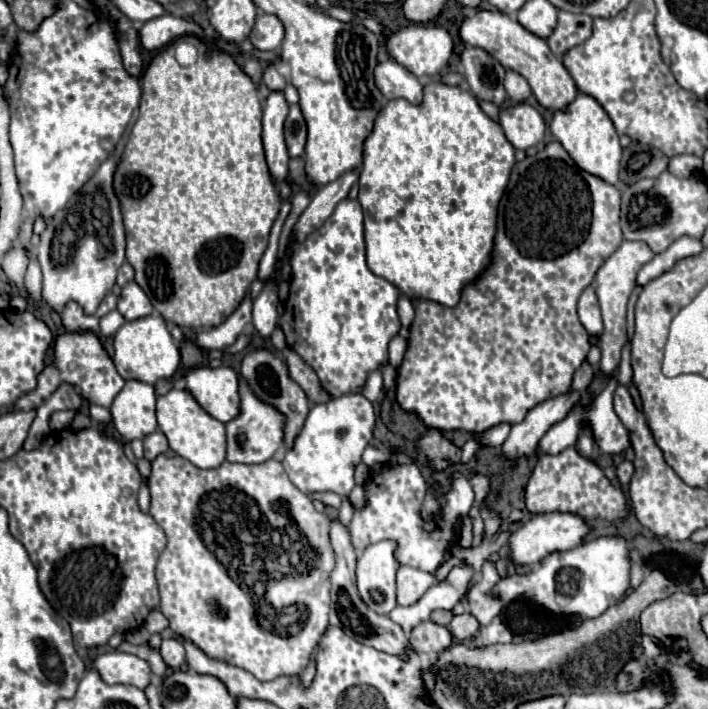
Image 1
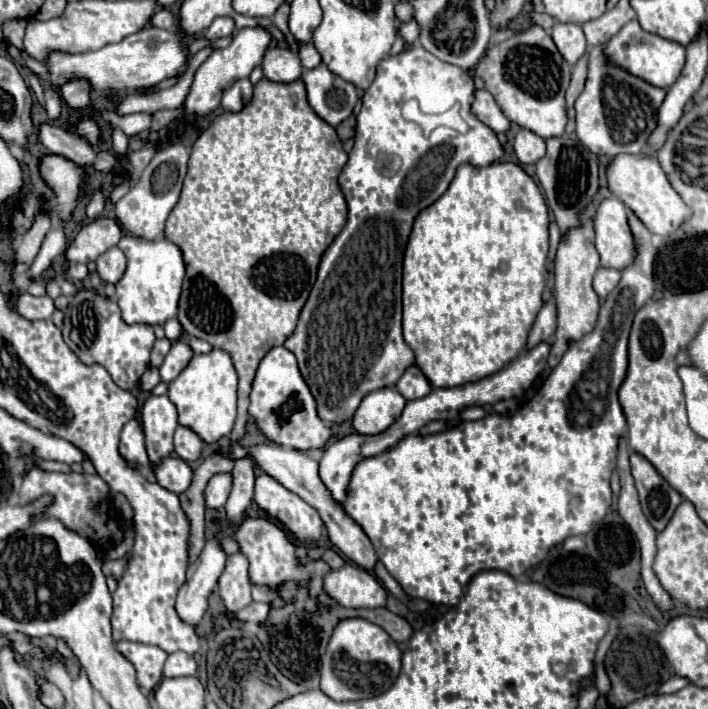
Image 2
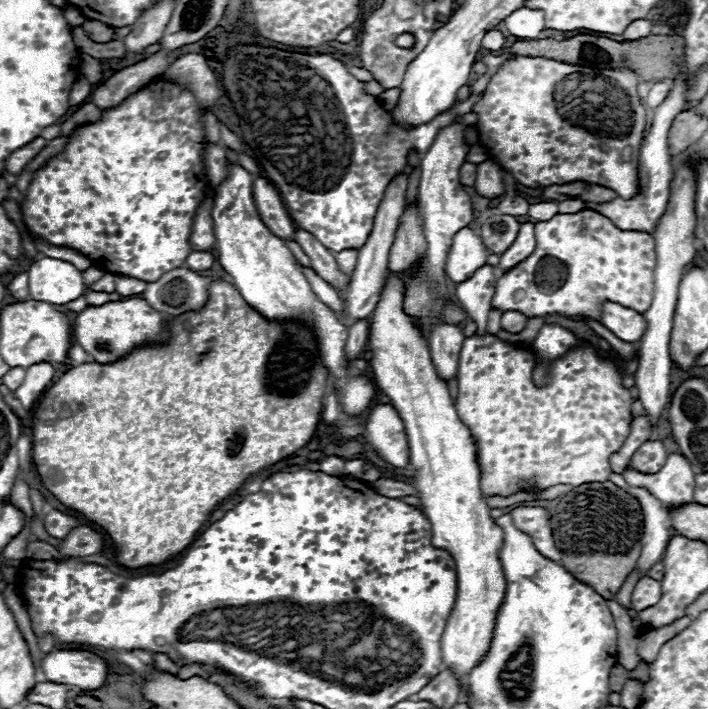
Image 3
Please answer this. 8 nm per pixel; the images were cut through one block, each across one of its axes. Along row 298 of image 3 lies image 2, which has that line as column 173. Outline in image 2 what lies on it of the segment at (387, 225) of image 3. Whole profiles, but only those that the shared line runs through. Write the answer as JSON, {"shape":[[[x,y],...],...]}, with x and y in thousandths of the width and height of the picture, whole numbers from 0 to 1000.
{"shape":[[[254,477],[249,482],[243,482],[243,491],[237,496],[237,502],[232,505],[232,513],[226,516],[226,530],[232,539],[243,539],[268,511],[268,505],[274,502],[271,491],[266,488],[263,477]]]}

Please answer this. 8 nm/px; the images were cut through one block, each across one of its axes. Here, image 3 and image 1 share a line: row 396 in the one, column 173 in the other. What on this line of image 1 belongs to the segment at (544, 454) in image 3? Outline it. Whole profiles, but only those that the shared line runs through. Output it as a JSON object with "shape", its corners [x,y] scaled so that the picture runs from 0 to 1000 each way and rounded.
{"shape":[[[223,643],[223,649],[215,652],[215,669],[209,674],[209,688],[215,697],[215,714],[212,728],[229,742],[234,750],[234,773],[229,776],[220,798],[220,818],[226,829],[226,863],[237,872],[240,886],[254,894],[263,903],[271,903],[291,925],[299,931],[311,931],[336,942],[350,945],[364,959],[387,959],[393,953],[421,953],[424,945],[435,937],[438,922],[452,906],[452,897],[463,880],[463,860],[466,860],[466,807],[472,804],[472,776],[466,767],[466,731],[458,722],[449,722],[441,711],[441,705],[421,694],[415,683],[410,680],[404,663],[390,646],[381,646],[370,654],[328,654],[316,649],[308,660],[285,663],[266,649],[254,643]]]}

